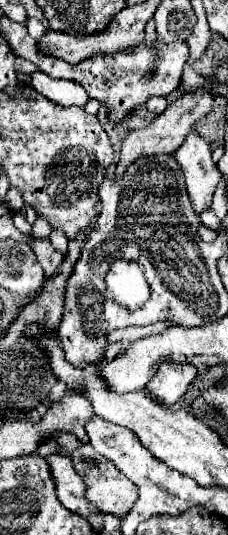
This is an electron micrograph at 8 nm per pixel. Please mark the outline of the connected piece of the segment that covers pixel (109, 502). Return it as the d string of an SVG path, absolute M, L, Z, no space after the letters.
M82 451L82 453L76 453L72 457L72 462L74 469L84 479L84 483L86 483L86 497L102 513L110 513L110 515L114 515L118 519L124 519L130 513L132 505L138 499L138 489L136 489L136 485L128 477L124 477L118 469L112 467L112 461L108 461L106 457L100 457L98 453L96 453L96 459L94 459L90 453Z

